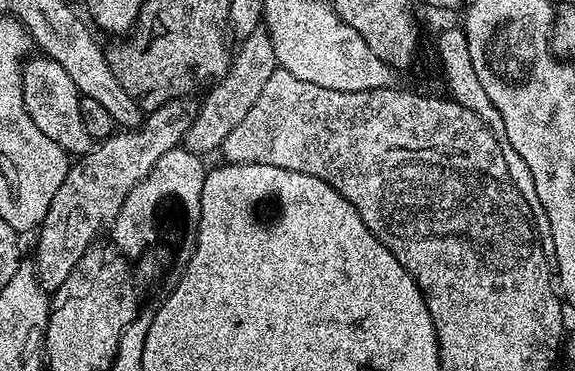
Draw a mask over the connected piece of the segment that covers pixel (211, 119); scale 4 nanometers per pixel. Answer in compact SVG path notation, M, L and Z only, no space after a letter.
M266 30L254 31L252 35L242 39L238 46L239 52L236 55L234 52L226 75L206 92L208 95L204 99L201 99L197 117L193 125L189 125L183 138L182 146L188 147L196 156L207 157L210 151L218 152L222 148L225 137L229 137L229 133L233 133L233 128L243 120L245 113L253 109L257 97L261 97L261 89L265 89L269 77L273 77L277 69L273 41L268 37Z

